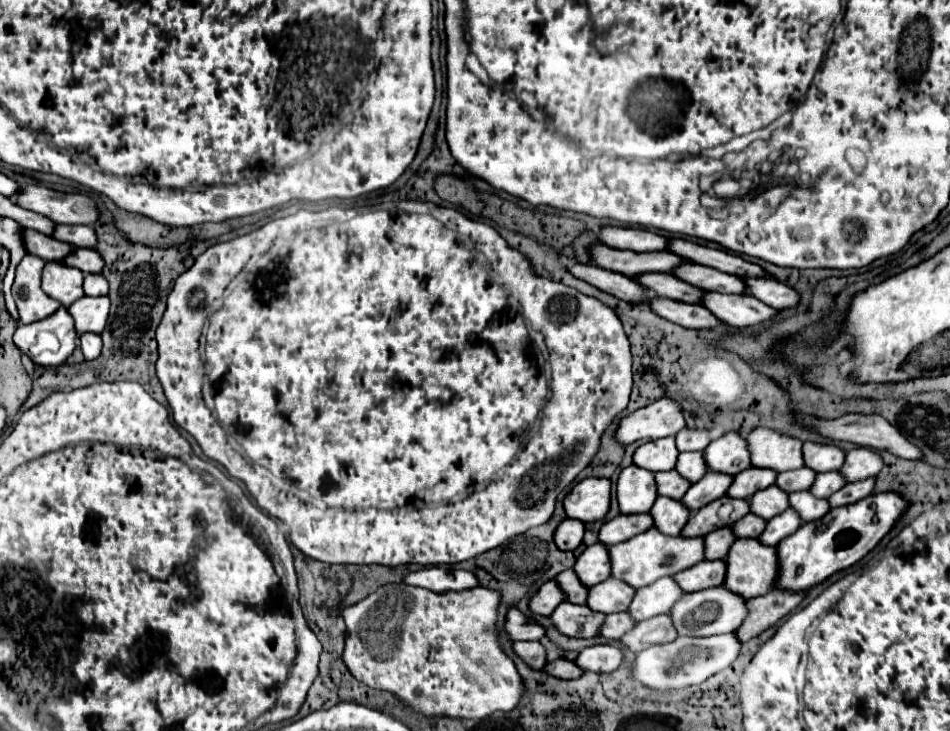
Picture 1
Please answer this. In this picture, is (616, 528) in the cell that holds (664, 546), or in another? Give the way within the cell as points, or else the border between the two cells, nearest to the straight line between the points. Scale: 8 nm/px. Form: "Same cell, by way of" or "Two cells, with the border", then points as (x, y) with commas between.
Two cells, with the border (608, 548), (611, 545), (623, 543), (623, 541), (629, 541), (629, 539), (648, 531), (653, 526)

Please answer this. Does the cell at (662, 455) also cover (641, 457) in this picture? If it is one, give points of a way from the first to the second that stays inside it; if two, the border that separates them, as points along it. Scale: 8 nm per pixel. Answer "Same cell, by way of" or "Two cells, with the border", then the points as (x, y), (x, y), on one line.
Same cell, by way of (652, 453)

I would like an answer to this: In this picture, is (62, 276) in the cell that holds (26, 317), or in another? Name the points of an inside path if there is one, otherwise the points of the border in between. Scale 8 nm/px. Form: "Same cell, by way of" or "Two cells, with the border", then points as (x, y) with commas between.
Two cells, with the border (46, 262), (45, 268), (42, 272), (43, 291), (47, 295), (49, 295), (51, 299), (55, 299), (55, 301), (58, 301), (62, 306)

